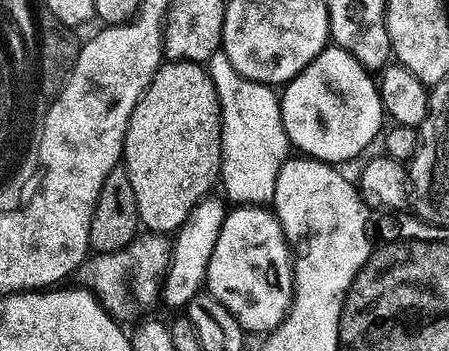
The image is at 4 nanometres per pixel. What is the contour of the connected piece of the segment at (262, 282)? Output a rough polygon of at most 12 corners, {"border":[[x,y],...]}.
{"border":[[227,210],[204,287],[269,333],[294,300],[278,216]]}

